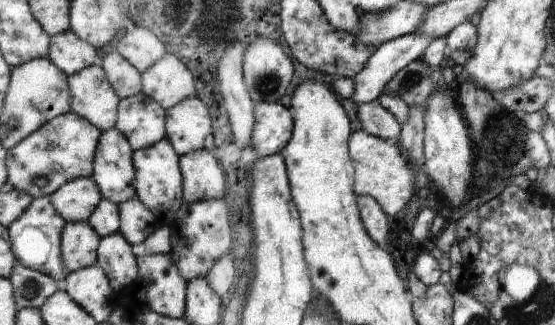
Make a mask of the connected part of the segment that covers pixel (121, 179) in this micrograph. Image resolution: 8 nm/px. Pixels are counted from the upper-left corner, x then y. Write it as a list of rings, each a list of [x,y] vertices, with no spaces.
[[[116,127],[101,132],[92,178],[102,197],[120,206],[136,195],[133,146]]]

